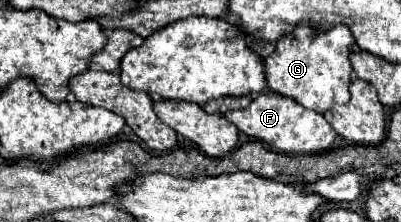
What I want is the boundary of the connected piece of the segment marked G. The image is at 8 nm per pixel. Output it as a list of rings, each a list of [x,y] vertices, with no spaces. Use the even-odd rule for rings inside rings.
[[[297,23],[291,35],[283,35],[275,43],[275,51],[265,59],[267,87],[317,113],[325,113],[335,103],[347,103],[353,71],[349,61],[353,41],[351,31],[347,31],[343,25],[321,33],[313,29],[311,23]]]

